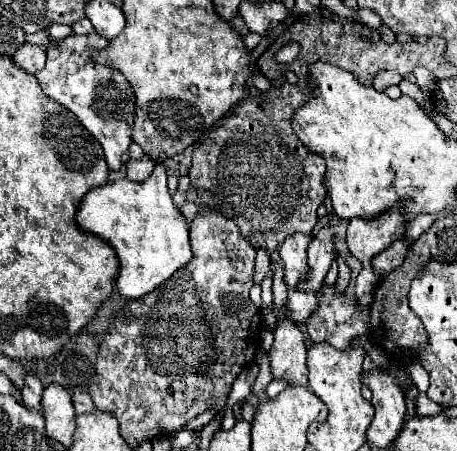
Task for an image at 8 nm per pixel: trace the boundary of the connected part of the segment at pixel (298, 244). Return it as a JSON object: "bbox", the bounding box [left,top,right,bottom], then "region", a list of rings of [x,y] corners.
{"bbox":[279,234,313,290],"region":[[[293,234],[279,248],[285,262],[285,284],[289,290],[297,290],[297,280],[301,280],[305,272],[309,272],[309,264],[305,260],[309,240],[313,240],[313,234]]]}

